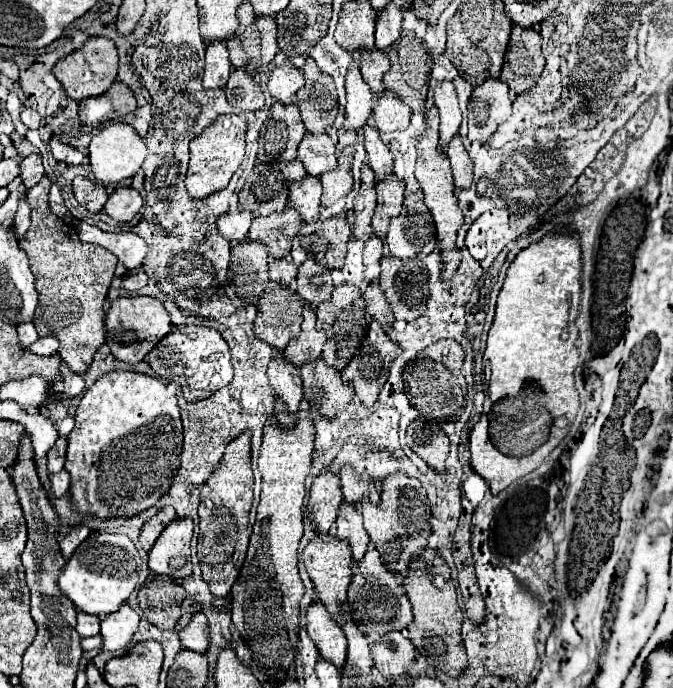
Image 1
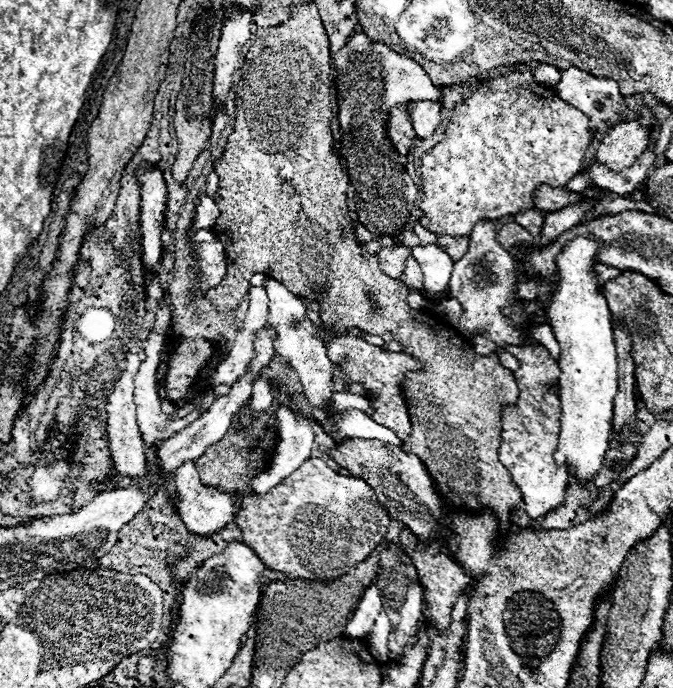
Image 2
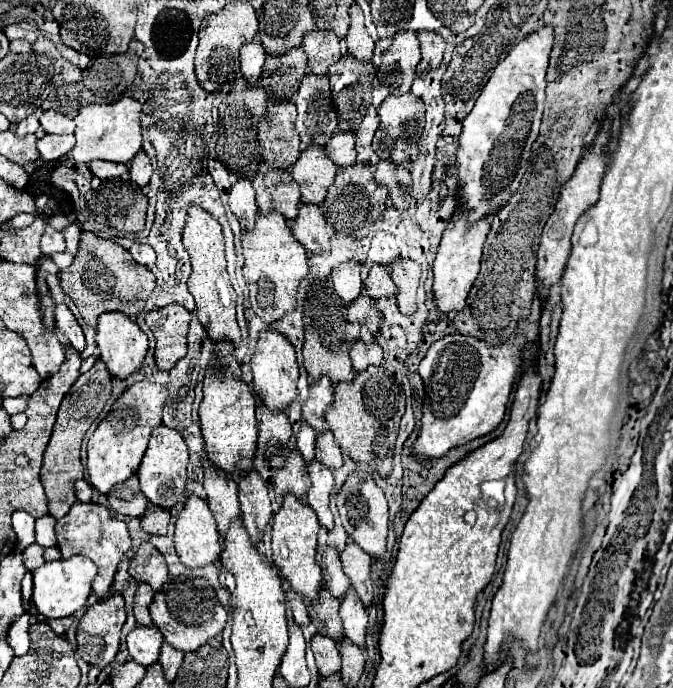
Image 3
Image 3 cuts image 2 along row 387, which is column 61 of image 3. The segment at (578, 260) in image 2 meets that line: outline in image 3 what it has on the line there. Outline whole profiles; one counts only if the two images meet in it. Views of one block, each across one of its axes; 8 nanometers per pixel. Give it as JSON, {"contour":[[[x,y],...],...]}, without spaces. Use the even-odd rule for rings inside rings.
{"contour":[[[72,556],[68,560],[46,562],[40,568],[32,570],[32,576],[34,576],[32,600],[36,604],[36,610],[46,618],[66,618],[86,604],[92,592],[92,580],[96,578],[96,564],[92,564],[84,556]]]}

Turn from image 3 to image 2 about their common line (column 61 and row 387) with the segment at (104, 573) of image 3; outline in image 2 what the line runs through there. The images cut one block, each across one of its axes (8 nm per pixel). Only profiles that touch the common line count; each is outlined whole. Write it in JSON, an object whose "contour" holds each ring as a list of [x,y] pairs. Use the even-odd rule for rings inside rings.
{"contour":[[[506,344],[504,350],[520,360],[520,368],[514,370],[520,394],[516,406],[508,406],[502,412],[500,462],[506,466],[512,480],[520,488],[528,518],[540,520],[564,502],[566,486],[570,480],[566,466],[556,466],[554,462],[560,430],[560,402],[554,394],[552,380],[558,380],[560,368],[544,348]]]}

